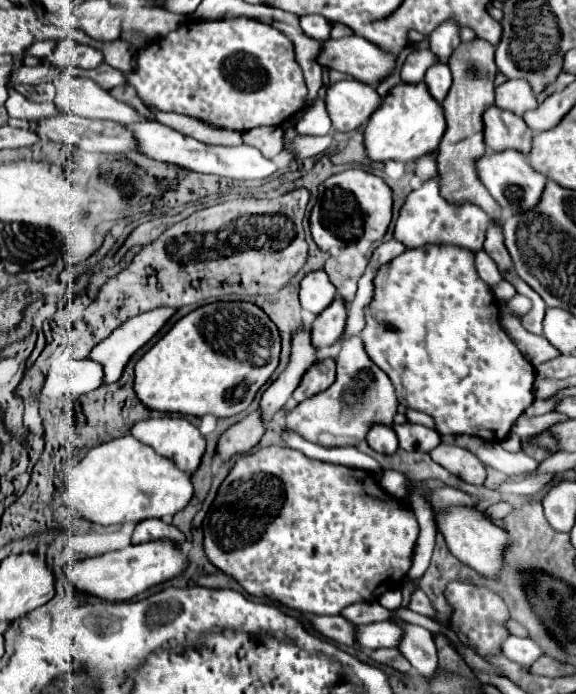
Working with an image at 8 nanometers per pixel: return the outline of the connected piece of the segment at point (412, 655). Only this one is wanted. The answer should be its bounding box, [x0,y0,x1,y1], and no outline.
[392,618,438,676]

